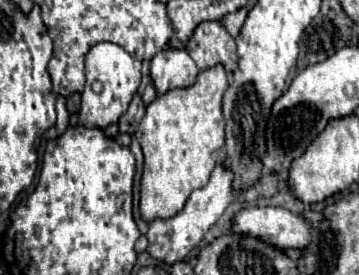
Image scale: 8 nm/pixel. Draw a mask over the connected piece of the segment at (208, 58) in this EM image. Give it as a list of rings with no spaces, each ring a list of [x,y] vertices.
[[[219,21],[199,23],[189,39],[187,53],[193,57],[199,71],[207,71],[215,65],[223,65],[227,73],[237,69],[235,39]]]

